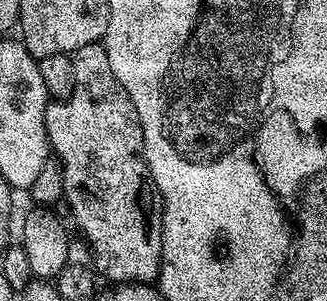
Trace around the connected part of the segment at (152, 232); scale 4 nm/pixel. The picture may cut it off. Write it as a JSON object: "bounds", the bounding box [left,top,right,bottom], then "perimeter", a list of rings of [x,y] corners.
{"bounds":[45,43,163,285],"perimeter":[[[101,43],[83,45],[83,49],[72,52],[71,58],[75,65],[75,89],[69,99],[53,101],[46,106],[45,128],[52,154],[61,162],[64,197],[70,203],[72,222],[75,221],[81,226],[80,234],[93,251],[93,265],[98,276],[101,274],[103,278],[110,279],[108,282],[113,285],[118,283],[152,284],[161,271],[161,212],[163,207],[159,202],[153,181],[149,177],[149,166],[145,163],[143,129],[139,121],[139,113],[135,113],[135,105],[131,105],[131,97],[127,97],[127,89],[123,89],[123,85],[119,85],[119,77],[115,77],[115,72],[111,70],[111,61],[107,61],[107,53]]]}

